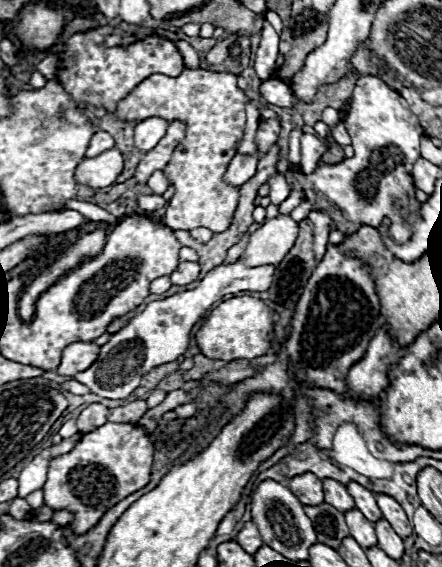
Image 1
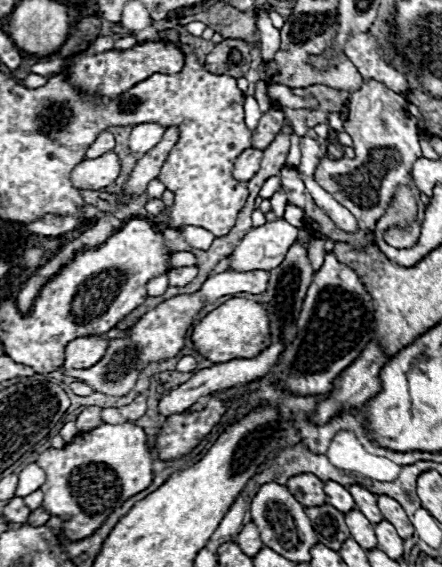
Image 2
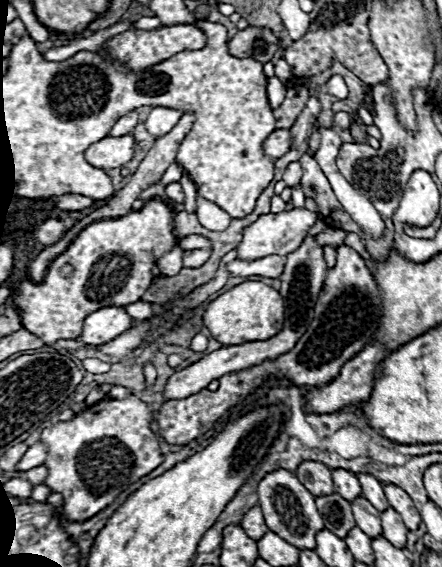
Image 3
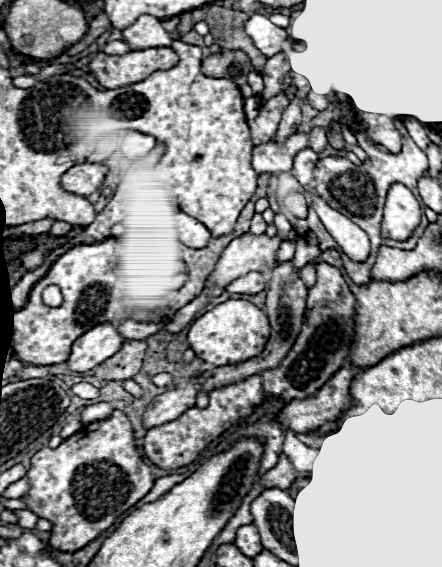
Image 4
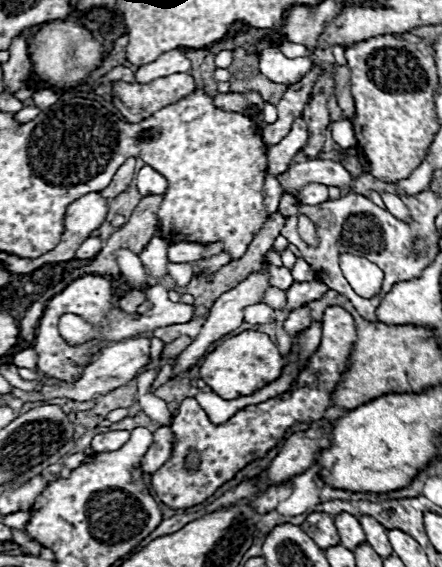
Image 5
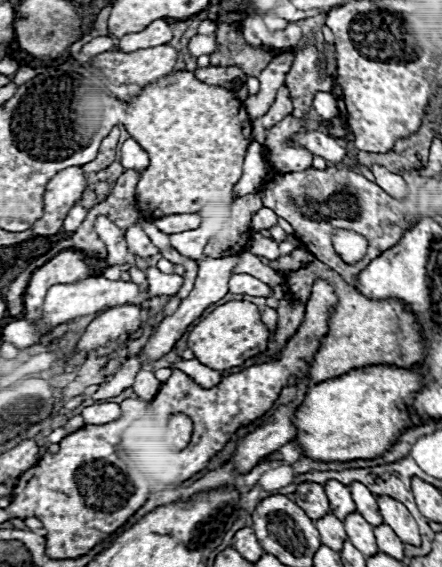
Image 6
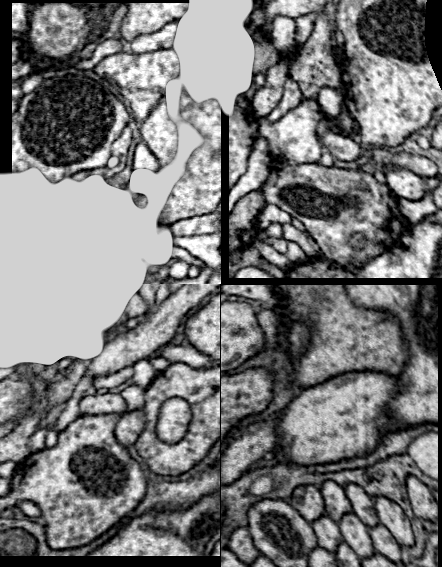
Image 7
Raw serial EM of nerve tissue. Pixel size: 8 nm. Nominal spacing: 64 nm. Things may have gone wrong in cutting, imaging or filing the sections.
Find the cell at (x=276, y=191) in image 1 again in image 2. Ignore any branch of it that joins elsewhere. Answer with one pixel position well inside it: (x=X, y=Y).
(x=279, y=202)

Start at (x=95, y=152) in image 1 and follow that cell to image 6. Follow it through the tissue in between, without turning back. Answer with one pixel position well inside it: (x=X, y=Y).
(x=107, y=153)

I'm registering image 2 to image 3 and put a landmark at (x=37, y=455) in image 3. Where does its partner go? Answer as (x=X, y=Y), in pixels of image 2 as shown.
(x=29, y=482)

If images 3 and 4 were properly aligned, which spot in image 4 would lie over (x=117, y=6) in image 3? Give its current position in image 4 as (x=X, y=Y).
(x=90, y=30)

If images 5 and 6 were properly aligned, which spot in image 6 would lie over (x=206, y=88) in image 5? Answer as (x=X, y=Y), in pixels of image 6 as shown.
(x=189, y=58)

